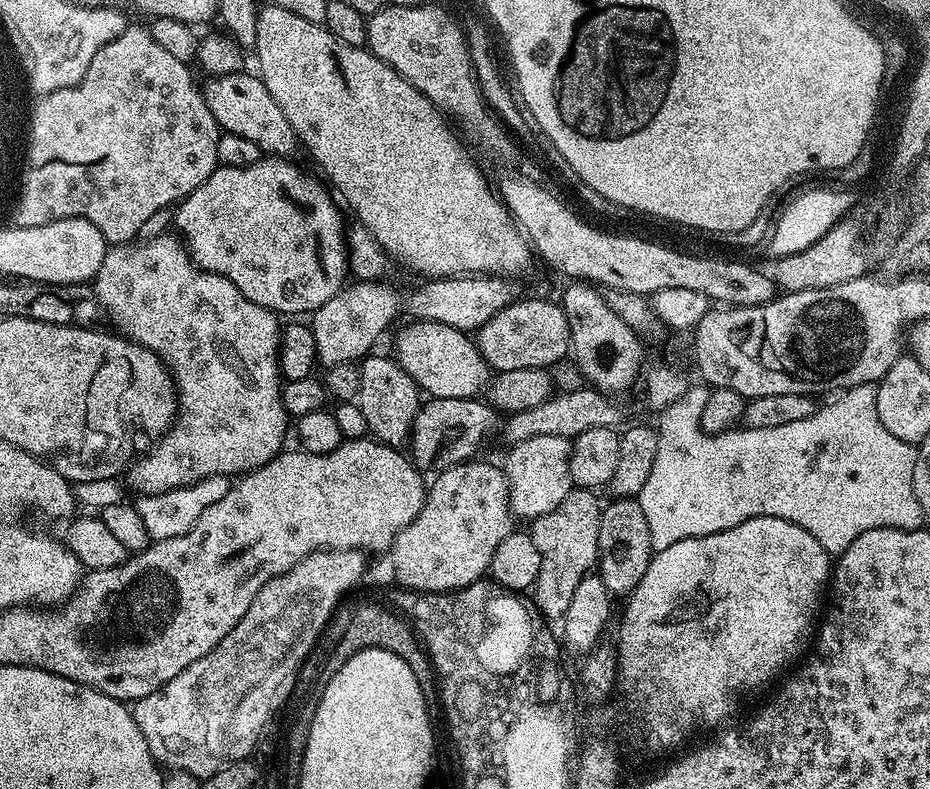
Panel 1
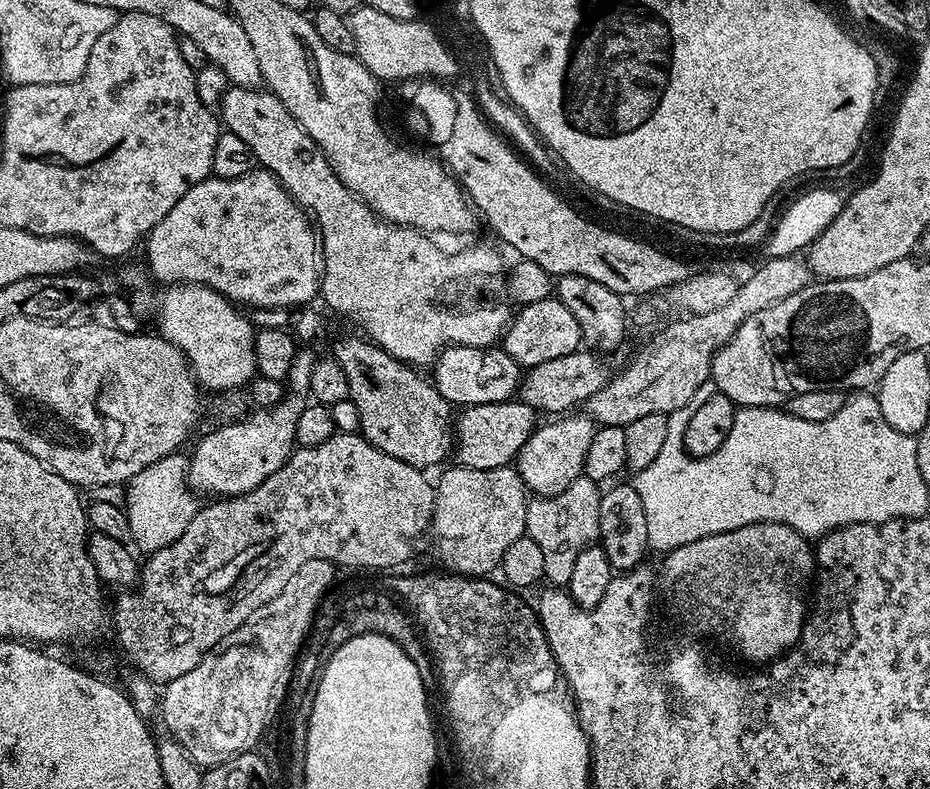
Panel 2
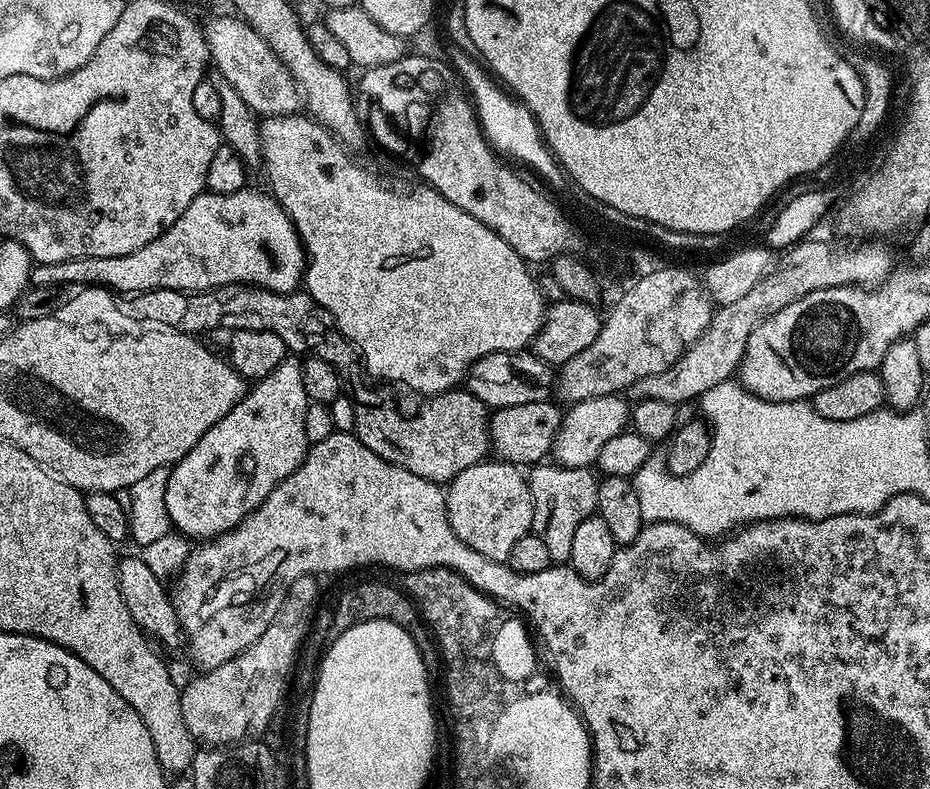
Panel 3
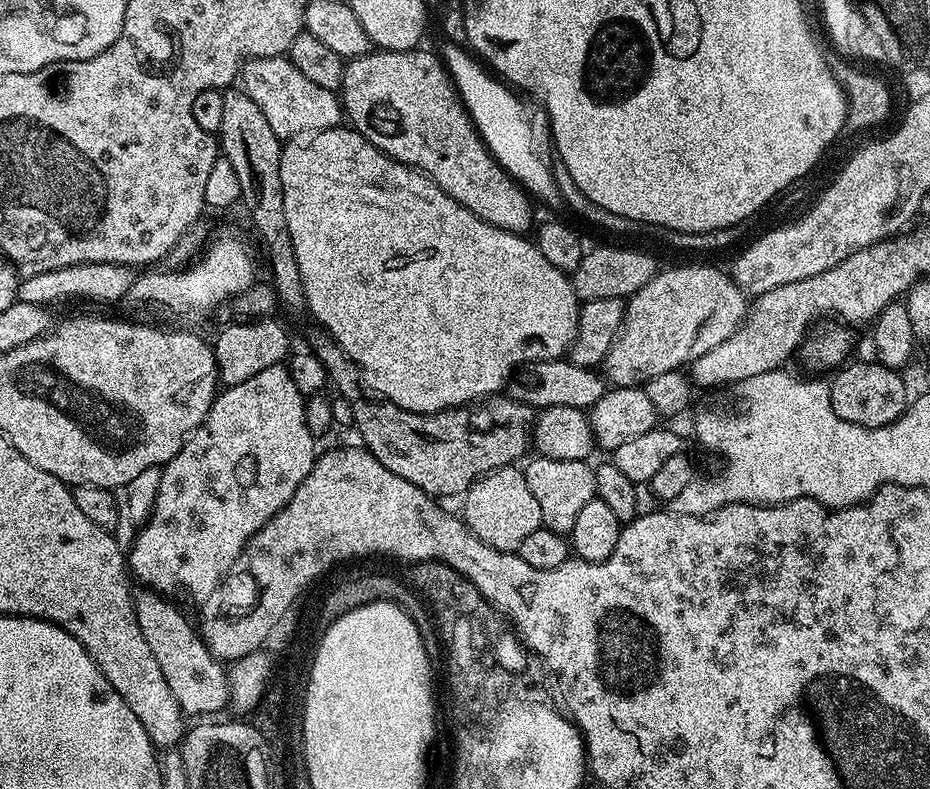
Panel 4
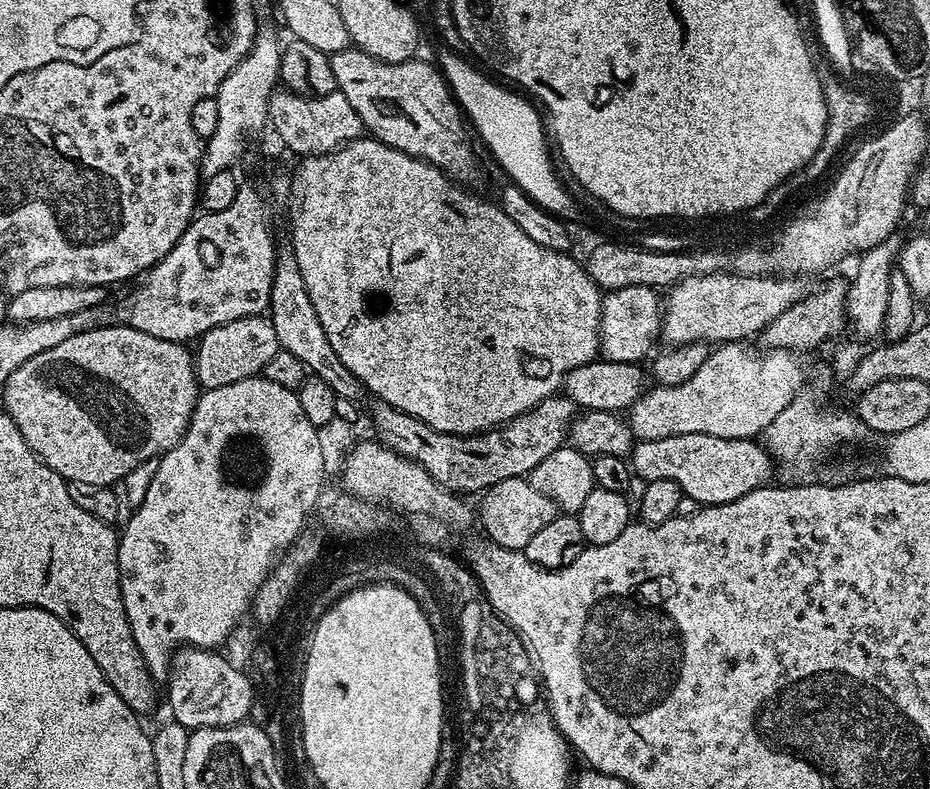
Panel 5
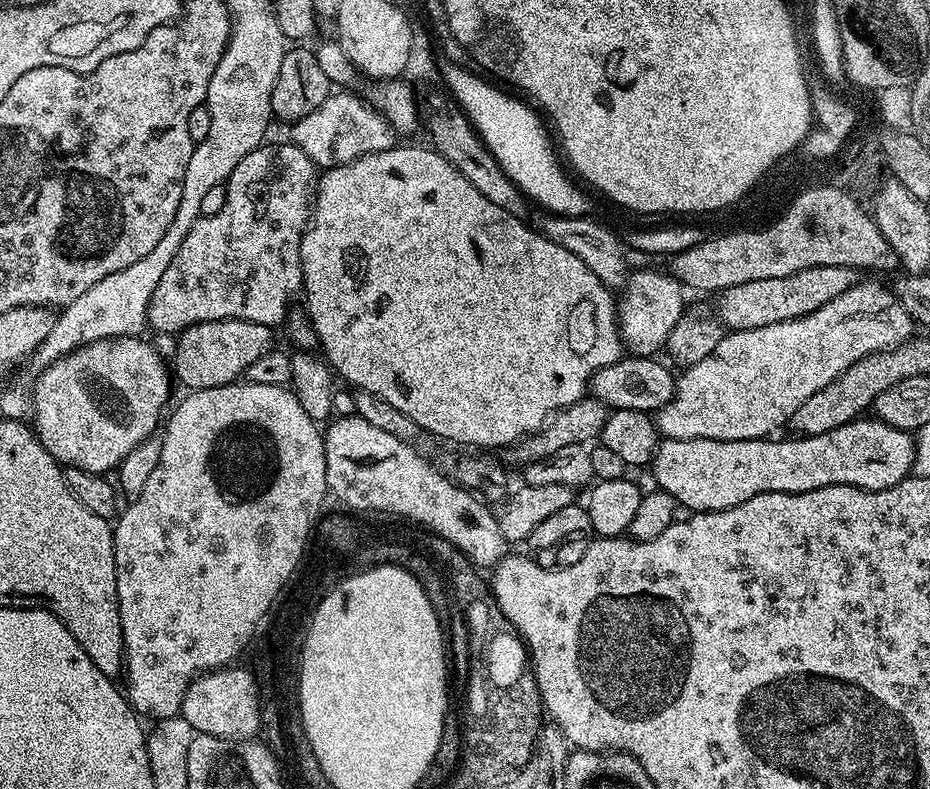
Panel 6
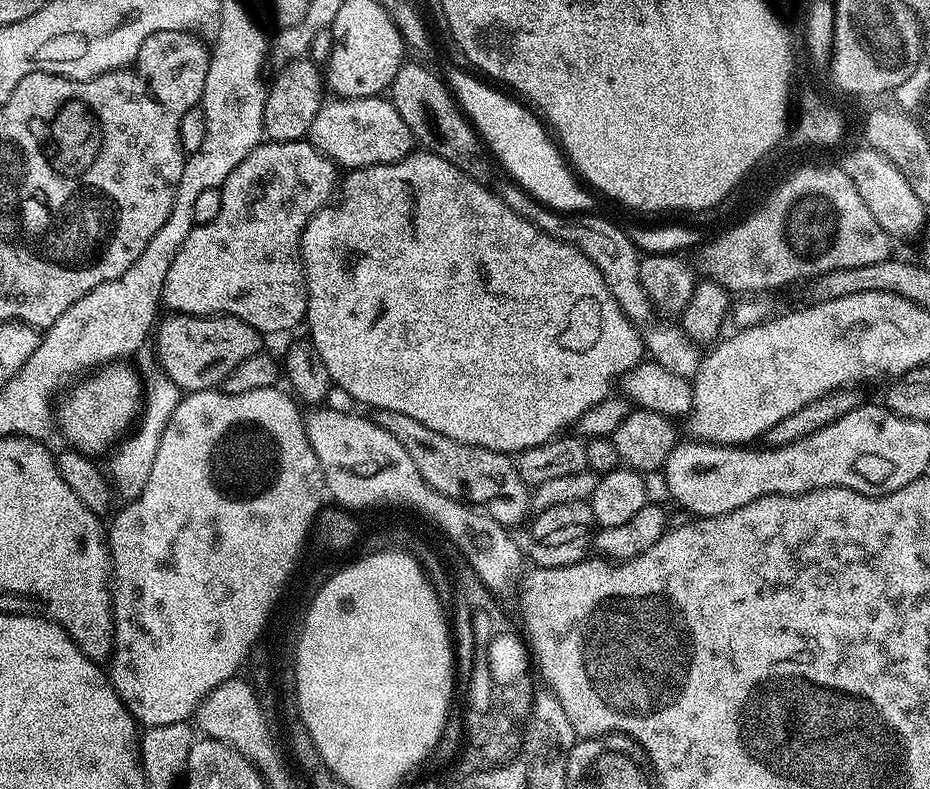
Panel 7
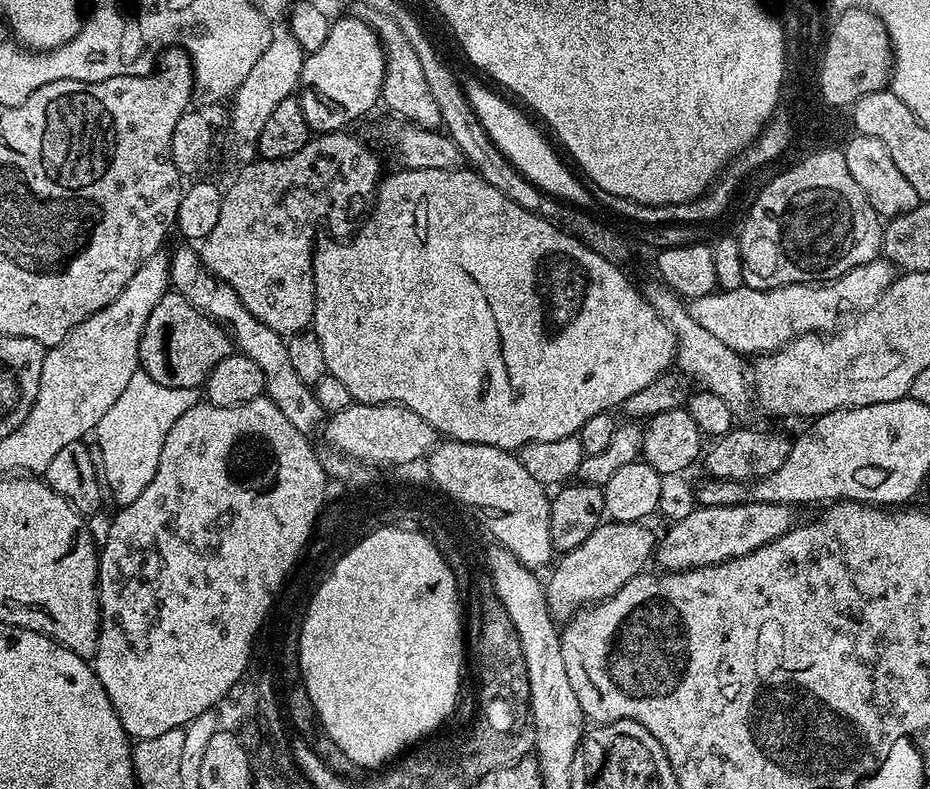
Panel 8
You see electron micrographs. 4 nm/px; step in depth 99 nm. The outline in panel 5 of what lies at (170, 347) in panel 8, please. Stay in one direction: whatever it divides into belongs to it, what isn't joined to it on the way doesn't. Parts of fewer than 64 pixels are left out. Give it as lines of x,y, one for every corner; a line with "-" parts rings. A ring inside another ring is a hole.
267,315
247,316
234,322
226,322
222,326
214,326
214,330
200,337
194,348
197,385
207,390
259,376
263,373
266,362
270,362
270,358
274,358
279,349
278,337

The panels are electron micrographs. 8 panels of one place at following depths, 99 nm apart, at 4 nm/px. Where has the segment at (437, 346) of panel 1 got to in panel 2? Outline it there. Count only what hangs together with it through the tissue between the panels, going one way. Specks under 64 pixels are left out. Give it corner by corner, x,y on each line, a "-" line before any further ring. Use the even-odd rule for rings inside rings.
453,344
437,355
432,370
432,383
442,394
442,398
446,398
453,406
497,404
503,400
511,400
517,395
522,375
520,365
516,364
514,358
510,358
500,346
471,348

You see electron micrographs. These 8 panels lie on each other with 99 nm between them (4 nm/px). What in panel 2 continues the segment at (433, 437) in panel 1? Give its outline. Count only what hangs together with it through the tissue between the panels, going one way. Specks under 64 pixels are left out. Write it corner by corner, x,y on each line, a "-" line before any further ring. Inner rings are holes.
516,398
497,404
470,404
461,412
464,413
454,420
454,436
458,441
454,456
466,468
486,470
509,467
538,427
536,409
521,404

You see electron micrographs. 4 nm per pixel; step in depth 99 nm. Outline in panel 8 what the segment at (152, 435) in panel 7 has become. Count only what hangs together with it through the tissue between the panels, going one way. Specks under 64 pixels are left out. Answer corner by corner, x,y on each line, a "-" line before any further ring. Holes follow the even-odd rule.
138,370
134,378
130,378
118,402
114,402
114,406
102,414
94,429
102,480
107,495
108,492
112,495
116,506
134,502
134,498
138,498
146,486
150,486
150,478
154,478
158,470
158,458
162,458
162,442
166,442
170,426
174,426
174,422
197,402
198,392
195,388
162,386
162,382
154,382
154,378
143,370

